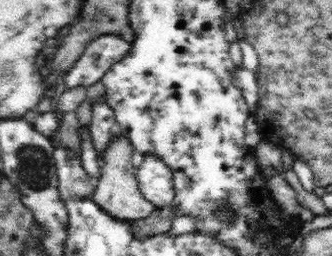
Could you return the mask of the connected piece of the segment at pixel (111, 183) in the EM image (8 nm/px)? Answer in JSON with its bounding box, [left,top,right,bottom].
[93,133,157,222]

